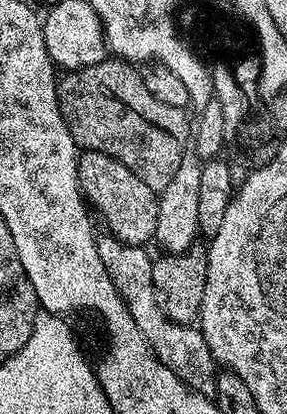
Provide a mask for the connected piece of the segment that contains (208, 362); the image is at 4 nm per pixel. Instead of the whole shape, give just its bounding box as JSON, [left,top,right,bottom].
[97,235,216,394]

